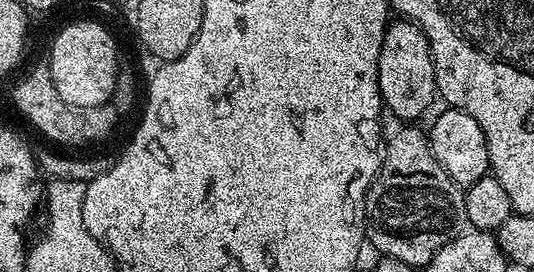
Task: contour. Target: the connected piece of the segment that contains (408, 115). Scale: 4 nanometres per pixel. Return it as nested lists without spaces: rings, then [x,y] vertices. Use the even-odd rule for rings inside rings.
[[[396,18],[389,23],[378,54],[378,86],[383,107],[404,120],[400,122],[416,122],[431,106],[432,99],[437,99],[436,67],[430,42],[415,20]]]

